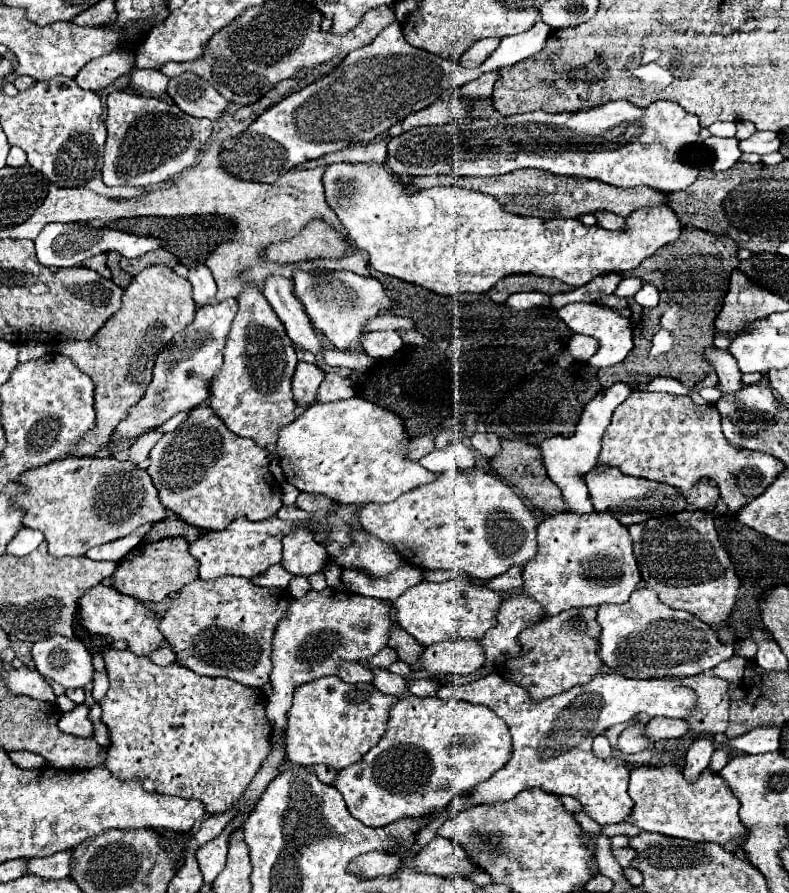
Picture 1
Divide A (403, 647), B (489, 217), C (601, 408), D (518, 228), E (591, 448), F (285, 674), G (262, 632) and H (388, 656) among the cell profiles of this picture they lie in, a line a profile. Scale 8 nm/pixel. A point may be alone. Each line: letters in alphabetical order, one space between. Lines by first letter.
A
B D
C E
F
G
H

